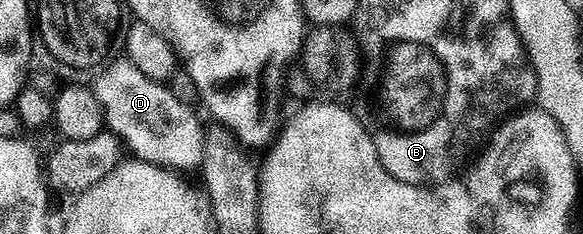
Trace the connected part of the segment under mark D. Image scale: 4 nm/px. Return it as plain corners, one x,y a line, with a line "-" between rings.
116,59
95,77
90,88
104,112
107,132
118,137
135,160
173,171
199,170
204,161
205,126
200,126
197,110
177,99
165,82
146,79
134,63

